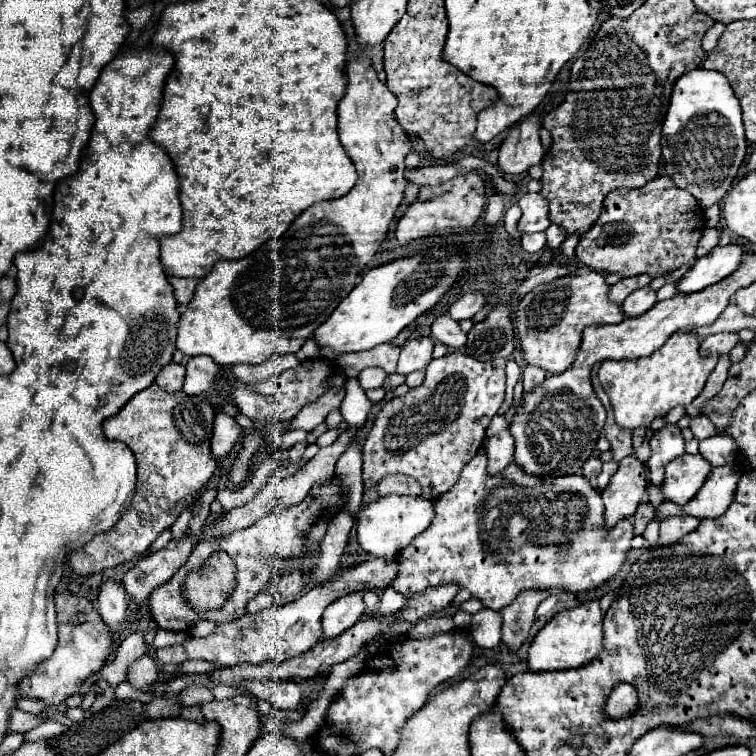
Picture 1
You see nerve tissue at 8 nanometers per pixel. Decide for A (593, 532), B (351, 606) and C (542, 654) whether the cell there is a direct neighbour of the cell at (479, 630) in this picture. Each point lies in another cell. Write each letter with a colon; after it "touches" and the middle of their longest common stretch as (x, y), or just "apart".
A: touches (490, 609)
B: apart
C: apart

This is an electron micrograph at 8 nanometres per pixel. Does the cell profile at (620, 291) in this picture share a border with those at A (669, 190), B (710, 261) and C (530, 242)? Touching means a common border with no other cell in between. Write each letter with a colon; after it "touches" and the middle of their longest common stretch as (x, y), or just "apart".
A: touches (638, 274)
B: apart
C: apart

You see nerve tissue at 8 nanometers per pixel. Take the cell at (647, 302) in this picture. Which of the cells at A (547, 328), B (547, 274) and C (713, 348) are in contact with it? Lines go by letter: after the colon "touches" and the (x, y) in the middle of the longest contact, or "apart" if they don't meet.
A: touches (622, 310)
B: apart
C: apart

